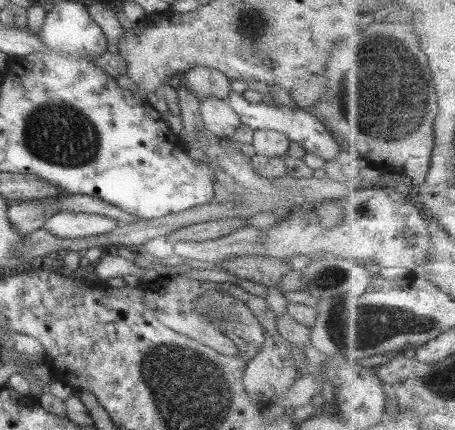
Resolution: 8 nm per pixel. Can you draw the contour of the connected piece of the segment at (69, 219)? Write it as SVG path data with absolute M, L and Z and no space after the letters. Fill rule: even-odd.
M60 211L48 219L42 228L57 238L80 239L110 233L118 227L116 218L104 214Z

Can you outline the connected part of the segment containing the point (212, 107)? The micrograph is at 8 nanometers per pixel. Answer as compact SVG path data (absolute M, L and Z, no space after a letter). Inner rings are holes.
M212 95L204 97L200 110L205 128L221 139L232 138L234 131L242 125L238 113L225 99Z

